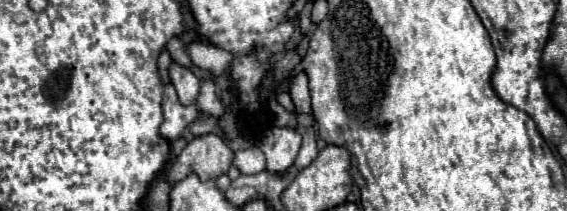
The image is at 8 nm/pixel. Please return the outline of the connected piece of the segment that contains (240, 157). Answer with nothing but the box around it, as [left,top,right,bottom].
[234,147,266,175]

